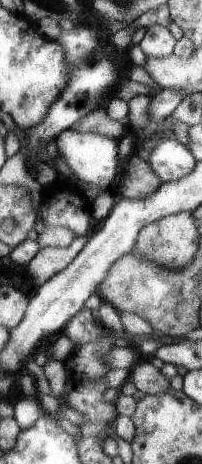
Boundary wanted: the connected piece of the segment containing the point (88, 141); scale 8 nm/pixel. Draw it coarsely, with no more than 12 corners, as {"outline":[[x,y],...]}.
{"outline":[[71,128],[55,145],[79,180],[106,189],[119,144]]}

